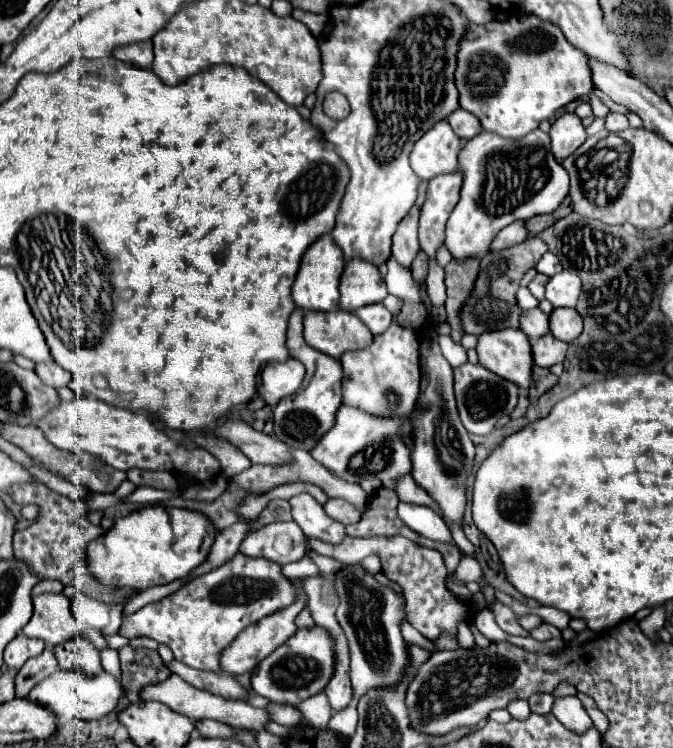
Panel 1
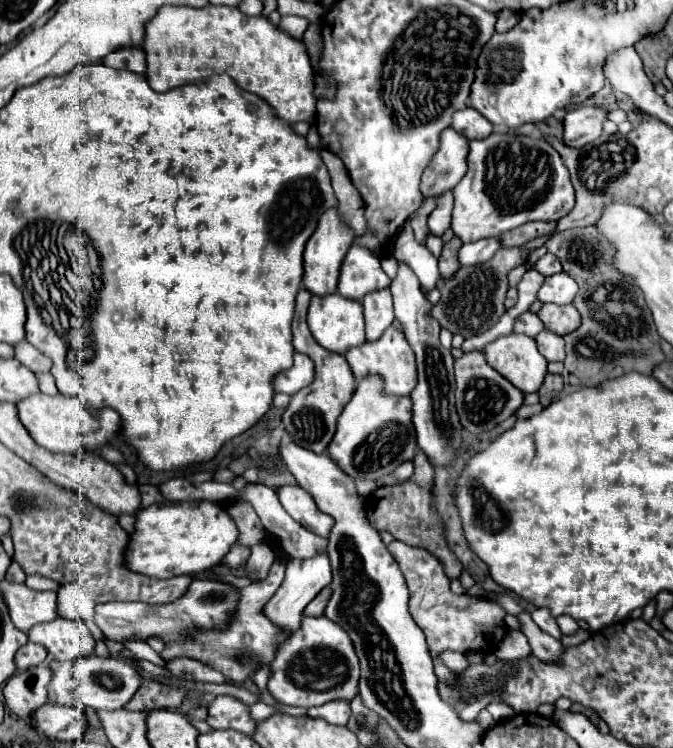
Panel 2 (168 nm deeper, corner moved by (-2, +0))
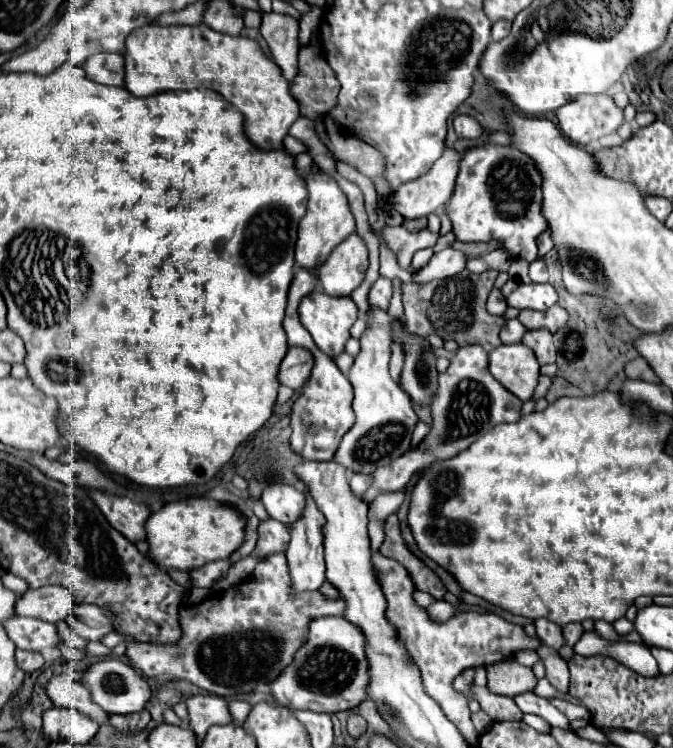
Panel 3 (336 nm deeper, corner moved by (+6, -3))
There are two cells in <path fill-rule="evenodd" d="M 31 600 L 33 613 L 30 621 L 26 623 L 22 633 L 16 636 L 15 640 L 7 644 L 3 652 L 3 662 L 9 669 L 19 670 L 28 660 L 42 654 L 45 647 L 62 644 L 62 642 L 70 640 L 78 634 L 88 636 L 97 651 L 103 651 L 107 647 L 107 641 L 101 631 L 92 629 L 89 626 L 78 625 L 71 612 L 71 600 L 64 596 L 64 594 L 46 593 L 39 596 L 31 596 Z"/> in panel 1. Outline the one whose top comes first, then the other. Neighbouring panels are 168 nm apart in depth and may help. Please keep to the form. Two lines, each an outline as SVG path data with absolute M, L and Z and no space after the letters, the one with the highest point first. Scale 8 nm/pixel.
M46 593L31 596L31 600L33 613L22 631L26 637L43 640L45 647L51 647L84 634L90 638L97 651L107 647L101 631L78 625L71 612L71 600L64 594Z
M22 632L7 644L3 652L3 662L9 669L17 671L28 660L42 654L44 649L43 640L28 638Z

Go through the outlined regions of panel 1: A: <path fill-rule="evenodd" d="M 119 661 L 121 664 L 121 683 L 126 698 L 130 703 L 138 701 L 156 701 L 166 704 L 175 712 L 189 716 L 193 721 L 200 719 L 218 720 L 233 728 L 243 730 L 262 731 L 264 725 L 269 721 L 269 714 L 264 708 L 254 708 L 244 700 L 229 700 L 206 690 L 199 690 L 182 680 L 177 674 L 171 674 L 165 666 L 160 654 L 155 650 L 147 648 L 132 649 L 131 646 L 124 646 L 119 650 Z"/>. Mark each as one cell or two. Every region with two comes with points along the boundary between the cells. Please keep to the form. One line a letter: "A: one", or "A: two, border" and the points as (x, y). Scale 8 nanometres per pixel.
A: two, border (171, 674), (162, 681), (148, 684), (138, 694), (141, 700)

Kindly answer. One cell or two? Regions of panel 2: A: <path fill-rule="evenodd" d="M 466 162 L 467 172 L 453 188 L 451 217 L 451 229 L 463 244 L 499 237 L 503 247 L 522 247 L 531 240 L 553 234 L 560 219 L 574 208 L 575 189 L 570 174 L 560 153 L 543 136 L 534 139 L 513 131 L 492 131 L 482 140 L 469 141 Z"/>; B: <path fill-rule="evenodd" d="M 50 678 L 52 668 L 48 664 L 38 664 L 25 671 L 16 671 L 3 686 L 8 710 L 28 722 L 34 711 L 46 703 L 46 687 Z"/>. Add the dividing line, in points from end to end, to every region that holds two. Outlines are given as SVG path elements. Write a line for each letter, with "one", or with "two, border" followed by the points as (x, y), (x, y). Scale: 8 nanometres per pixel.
A: two, border (558, 221), (525, 221), (502, 232), (498, 236)
B: one

